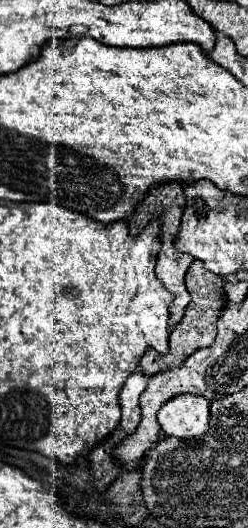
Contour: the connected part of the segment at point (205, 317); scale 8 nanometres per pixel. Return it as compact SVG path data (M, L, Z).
M195 259L187 271L187 291L191 295L191 303L185 309L183 319L171 329L171 337L169 337L169 353L159 355L157 351L147 349L145 355L141 357L141 371L145 371L147 375L155 375L167 367L177 367L181 365L191 353L195 353L201 347L207 347L215 341L217 337L217 319L223 313L223 307L227 307L227 297L223 291L223 279L219 275L213 275L211 271L205 271L203 263L199 263L199 259Z

